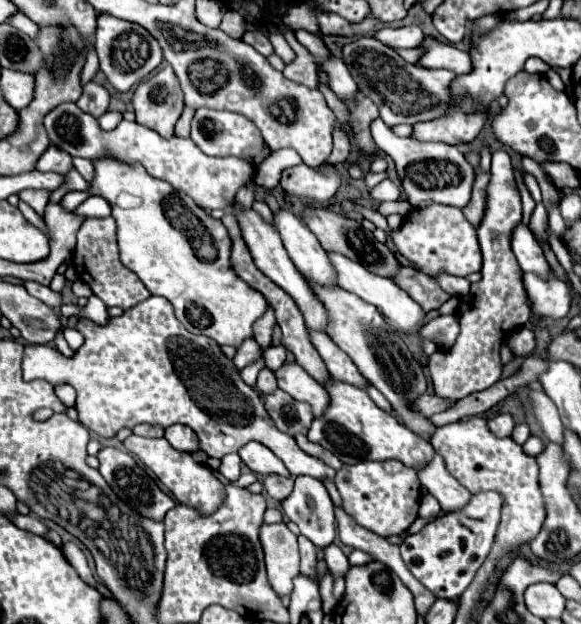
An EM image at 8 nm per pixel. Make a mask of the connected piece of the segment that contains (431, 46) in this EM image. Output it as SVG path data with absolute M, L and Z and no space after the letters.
M425 37L423 41L427 53L421 57L421 65L429 67L429 69L447 69L453 71L457 75L465 75L471 73L471 61L469 61L469 53L467 51L459 51L457 47L449 45L449 43L439 43L431 37Z

